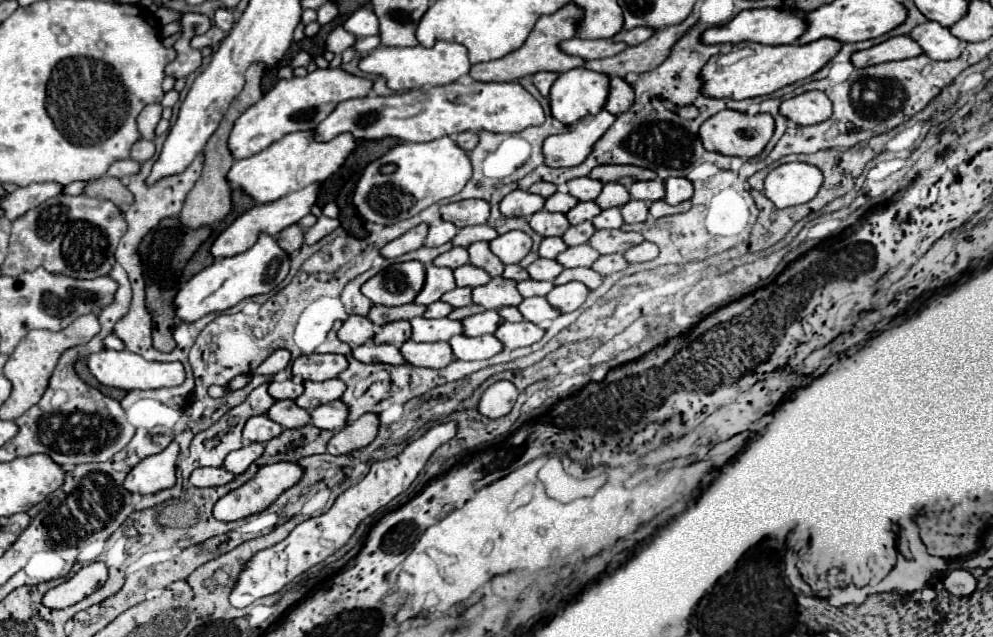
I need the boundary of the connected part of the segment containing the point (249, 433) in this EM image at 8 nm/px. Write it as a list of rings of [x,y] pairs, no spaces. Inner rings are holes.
[[[253,416],[253,418],[249,418],[247,420],[247,424],[245,424],[245,428],[243,428],[243,442],[247,444],[247,442],[261,442],[261,444],[265,444],[265,442],[269,442],[269,440],[273,440],[275,436],[279,436],[283,432],[283,428],[277,424],[277,422],[273,422],[269,416]]]

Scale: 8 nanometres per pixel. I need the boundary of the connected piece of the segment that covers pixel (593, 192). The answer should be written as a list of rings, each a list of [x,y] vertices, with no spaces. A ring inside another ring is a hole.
[[[589,176],[573,178],[567,182],[567,186],[569,186],[569,194],[575,196],[577,200],[595,200],[599,196],[599,192],[603,190],[603,182],[593,180]]]

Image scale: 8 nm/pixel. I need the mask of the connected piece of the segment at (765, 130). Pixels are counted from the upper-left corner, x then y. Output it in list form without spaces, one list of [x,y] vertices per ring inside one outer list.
[[[721,110],[701,124],[699,138],[703,142],[703,148],[709,152],[717,152],[723,156],[755,158],[763,152],[765,144],[771,140],[773,130],[775,130],[775,120],[771,114],[749,116],[747,112],[739,112],[739,110]]]

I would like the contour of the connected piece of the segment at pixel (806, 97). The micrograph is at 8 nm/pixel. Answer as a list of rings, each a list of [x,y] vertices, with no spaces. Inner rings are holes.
[[[803,92],[799,96],[787,98],[781,102],[781,114],[793,120],[799,126],[809,126],[809,124],[819,124],[831,116],[831,100],[819,92]]]

